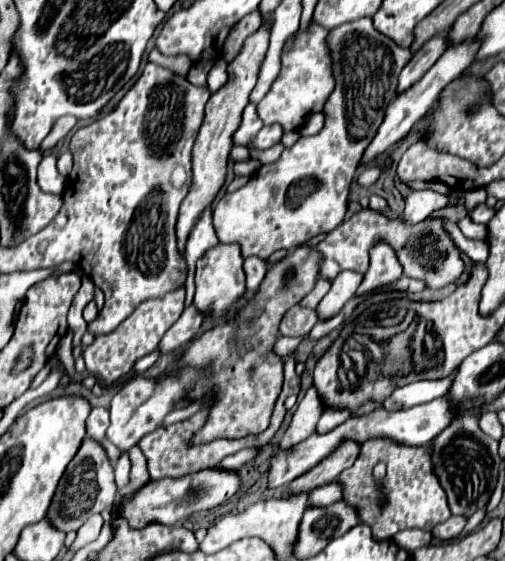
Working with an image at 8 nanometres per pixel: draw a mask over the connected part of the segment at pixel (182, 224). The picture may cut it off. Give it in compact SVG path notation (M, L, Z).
M264 21L260 25L260 29L256 33L252 33L244 41L242 51L228 65L228 75L230 75L228 77L228 83L224 87L220 87L210 97L210 101L206 103L206 117L204 117L204 123L200 127L198 139L194 143L194 157L192 157L194 181L192 181L192 189L190 189L186 201L182 203L182 217L178 217L178 241L180 241L180 249L184 249L186 237L190 235L190 229L194 227L194 221L198 219L198 213L206 205L210 205L214 201L218 189L222 187L222 183L226 179L226 163L228 163L228 155L230 155L230 149L232 149L232 133L234 133L234 129L238 129L242 111L248 105L248 95L252 93L252 89L256 85L258 71L260 71L262 61L264 61L266 51L268 51L270 29L272 29L272 21Z

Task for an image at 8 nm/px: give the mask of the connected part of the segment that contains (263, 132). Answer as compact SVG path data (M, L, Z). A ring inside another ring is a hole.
M268 125L268 127L262 127L262 129L260 129L260 133L256 135L256 139L254 139L252 145L254 145L256 149L268 149L268 147L272 147L274 143L280 143L282 135L284 135L282 125Z

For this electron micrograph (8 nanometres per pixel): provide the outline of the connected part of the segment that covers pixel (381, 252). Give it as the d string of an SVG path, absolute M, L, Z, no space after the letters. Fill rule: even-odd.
M376 245L370 251L370 269L364 275L362 285L358 287L356 295L364 295L376 289L382 289L386 285L392 285L396 279L400 279L402 275L402 265L396 259L394 249L390 249L390 245Z

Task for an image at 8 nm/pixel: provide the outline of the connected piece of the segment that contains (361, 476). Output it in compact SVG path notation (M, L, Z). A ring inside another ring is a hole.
M382 439L366 441L366 445L360 447L356 463L340 473L338 483L342 485L342 501L358 511L358 519L372 529L372 537L376 541L392 539L398 531L408 527L432 531L438 523L444 523L452 515L446 493L432 471L430 449L406 447ZM378 461L386 465L386 479L383 479L380 487L376 487L372 479L372 469ZM382 497L387 502L384 507L379 505Z

